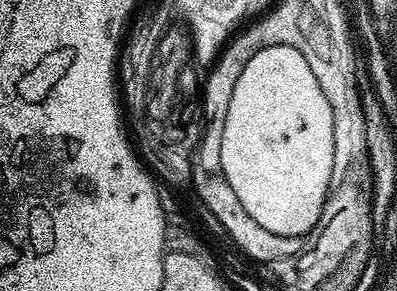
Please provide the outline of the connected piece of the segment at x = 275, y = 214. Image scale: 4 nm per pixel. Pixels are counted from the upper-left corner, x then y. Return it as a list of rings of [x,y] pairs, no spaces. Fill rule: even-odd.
[[[271,45],[259,49],[247,65],[243,65],[243,73],[239,77],[239,82],[235,85],[235,93],[231,96],[231,109],[227,109],[227,125],[223,125],[223,153],[220,174],[235,189],[235,197],[243,204],[243,209],[263,229],[271,229],[271,233],[279,233],[287,237],[296,235],[305,237],[316,228],[321,222],[321,210],[324,208],[326,199],[330,196],[331,184],[334,182],[335,164],[339,156],[335,153],[337,144],[337,133],[333,129],[333,118],[331,117],[331,105],[327,105],[327,97],[323,97],[323,89],[319,89],[319,81],[315,81],[315,73],[311,73],[311,65],[307,65],[307,57],[299,53],[299,49],[288,47],[287,45]]]

